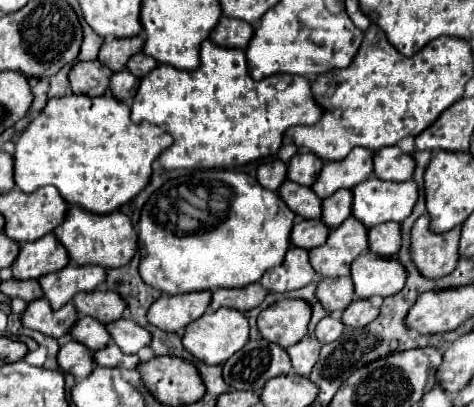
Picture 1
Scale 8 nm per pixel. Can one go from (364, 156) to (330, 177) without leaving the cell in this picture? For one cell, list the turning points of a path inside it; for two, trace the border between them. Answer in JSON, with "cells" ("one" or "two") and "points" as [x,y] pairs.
{"cells":"one","points":[[338,173]]}

